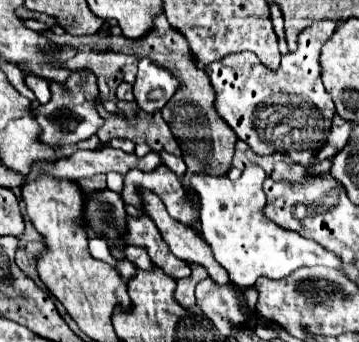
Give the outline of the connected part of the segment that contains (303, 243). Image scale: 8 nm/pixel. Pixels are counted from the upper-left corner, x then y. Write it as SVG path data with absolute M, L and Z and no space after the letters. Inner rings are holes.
M259 165L245 167L237 181L231 181L227 175L213 177L197 173L197 177L191 177L191 185L201 197L201 235L209 243L215 261L229 273L229 279L239 287L249 287L259 277L283 279L305 265L339 267L341 259L337 255L295 231L281 229L263 215L265 177Z

